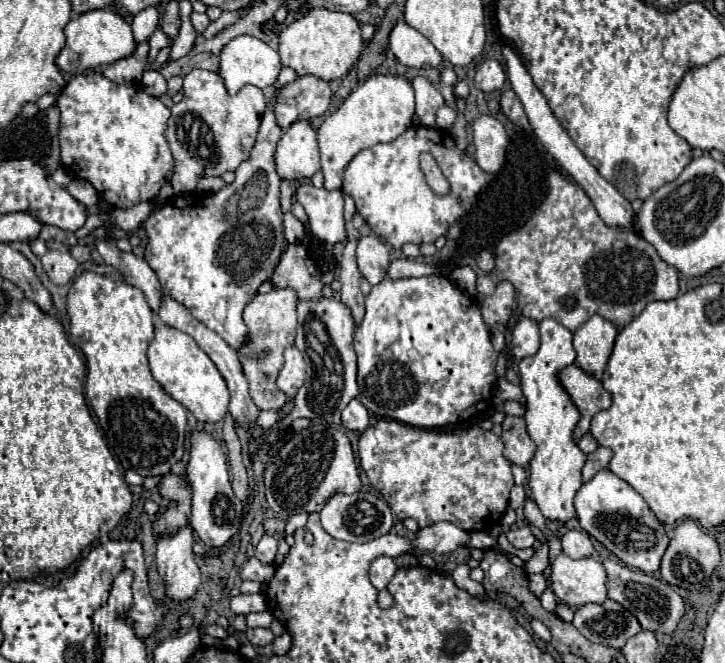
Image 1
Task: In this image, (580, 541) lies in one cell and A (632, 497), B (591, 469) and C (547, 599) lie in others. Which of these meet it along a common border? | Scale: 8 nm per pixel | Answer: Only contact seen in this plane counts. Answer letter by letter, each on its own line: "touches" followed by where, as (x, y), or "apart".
A: touches (587, 533)
B: apart
C: apart

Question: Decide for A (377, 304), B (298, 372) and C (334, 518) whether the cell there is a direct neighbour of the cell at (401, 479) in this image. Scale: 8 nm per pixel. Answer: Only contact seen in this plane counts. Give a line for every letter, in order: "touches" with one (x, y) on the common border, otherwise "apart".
A: touches (413, 425)
B: apart
C: touches (384, 500)

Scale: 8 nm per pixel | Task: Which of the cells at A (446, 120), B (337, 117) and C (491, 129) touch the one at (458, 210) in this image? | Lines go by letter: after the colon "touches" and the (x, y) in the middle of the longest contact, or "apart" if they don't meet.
A: touches (441, 130)
B: touches (370, 147)
C: touches (478, 165)

